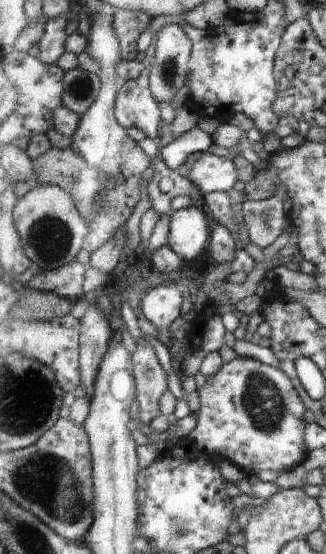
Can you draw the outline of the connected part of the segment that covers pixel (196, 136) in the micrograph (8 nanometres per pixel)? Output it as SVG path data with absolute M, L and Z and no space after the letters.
M196 126L162 148L160 153L166 163L171 165L174 171L178 171L188 161L188 157L208 151L212 145L214 145L212 134Z

